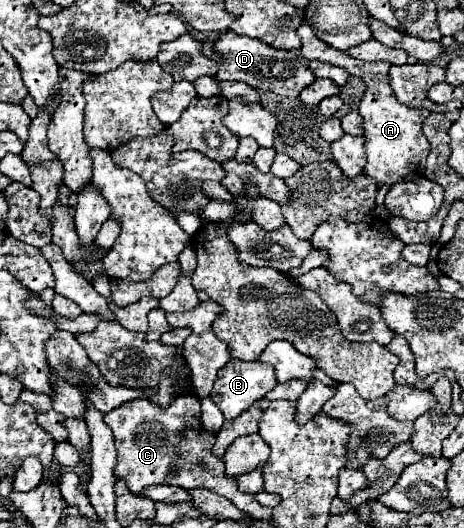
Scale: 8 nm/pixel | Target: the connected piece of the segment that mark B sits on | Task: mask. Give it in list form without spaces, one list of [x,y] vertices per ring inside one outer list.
[[[231,359],[223,369],[219,369],[211,399],[223,411],[225,419],[235,419],[251,403],[265,397],[275,383],[275,369],[271,365]]]

